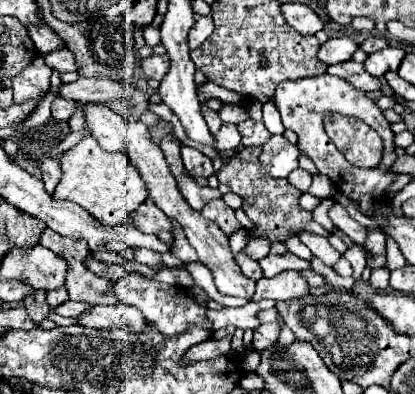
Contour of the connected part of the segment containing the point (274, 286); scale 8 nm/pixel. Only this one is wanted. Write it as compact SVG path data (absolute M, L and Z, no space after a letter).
M284 271L272 279L260 279L256 283L254 301L260 301L260 299L288 301L288 299L304 297L308 293L310 293L310 287L308 283L304 283L304 277L298 271Z

